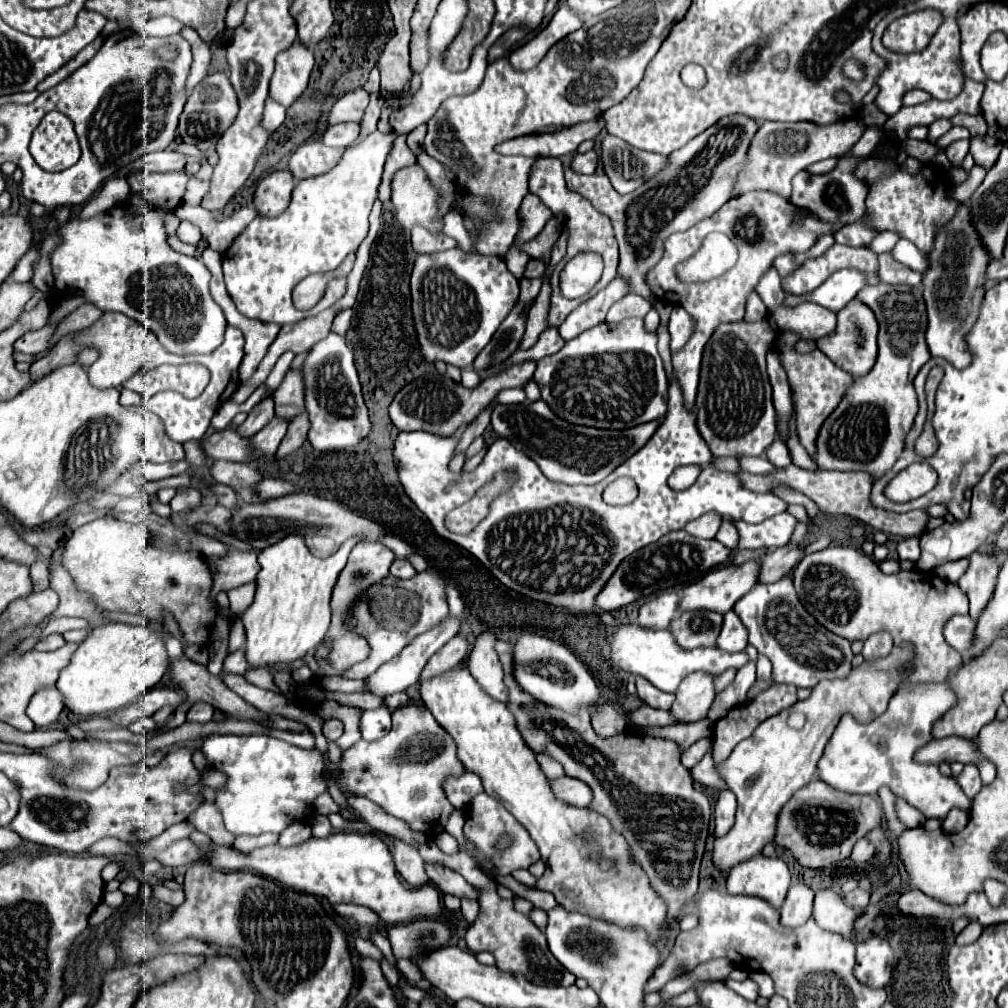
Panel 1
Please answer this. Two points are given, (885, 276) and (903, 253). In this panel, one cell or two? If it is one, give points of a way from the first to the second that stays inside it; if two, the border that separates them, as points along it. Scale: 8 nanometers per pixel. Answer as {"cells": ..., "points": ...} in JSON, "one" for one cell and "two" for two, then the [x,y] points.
{"cells":"two","points":[[890,252],[894,261],[923,274]]}

